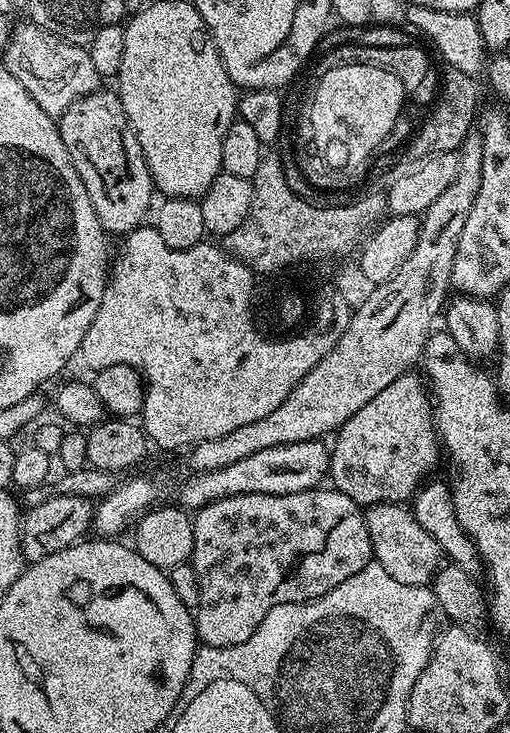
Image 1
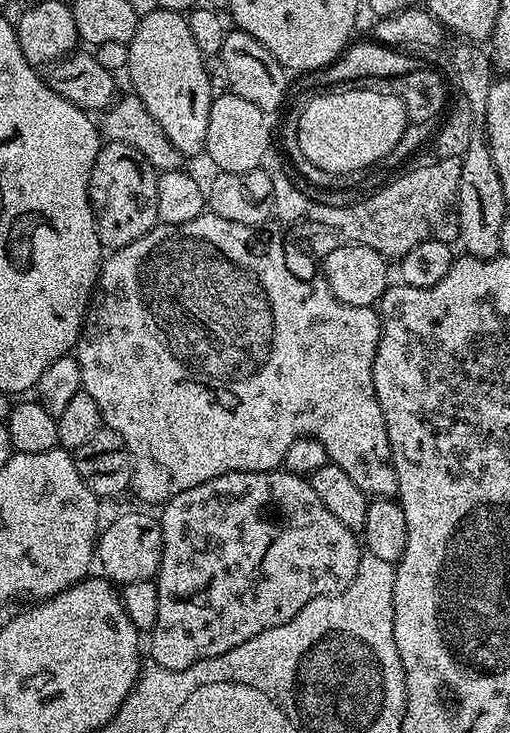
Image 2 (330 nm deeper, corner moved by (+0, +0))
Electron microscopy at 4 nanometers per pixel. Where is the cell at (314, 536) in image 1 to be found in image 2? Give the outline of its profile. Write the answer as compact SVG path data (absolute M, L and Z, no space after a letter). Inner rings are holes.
M227 472L218 478L210 478L210 482L202 482L190 490L182 490L182 494L163 505L161 512L164 513L159 513L158 519L162 526L162 562L154 577L158 590L158 618L150 633L151 659L160 668L186 670L194 666L194 662L226 654L226 650L242 646L242 642L262 634L262 630L270 630L274 626L282 626L282 622L290 622L290 618L294 618L294 614L298 614L298 610L302 610L306 602L314 602L314 598L323 596L336 596L342 590L346 590L358 574L362 544L357 533L342 526L342 522L338 522L338 518L334 518L334 514L330 514L330 510L322 506L322 498L314 494L311 483L303 476L295 476L293 472Z

